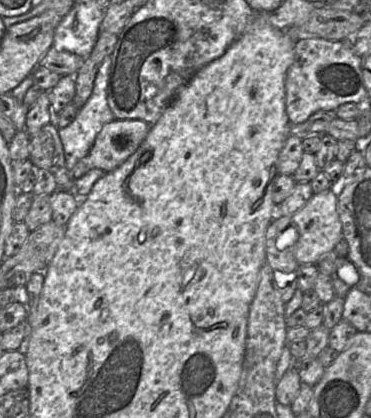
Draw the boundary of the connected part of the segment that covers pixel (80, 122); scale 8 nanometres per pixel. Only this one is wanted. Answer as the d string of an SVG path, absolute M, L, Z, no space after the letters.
M111 56L103 60L96 74L91 95L75 119L67 127L58 128L66 168L69 171L89 153L102 128L116 119L107 100L111 64Z

